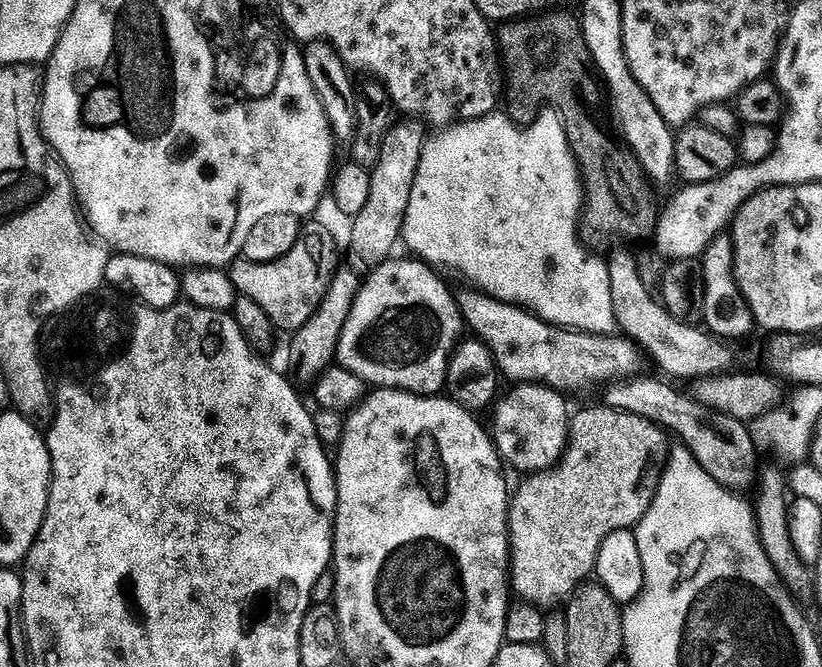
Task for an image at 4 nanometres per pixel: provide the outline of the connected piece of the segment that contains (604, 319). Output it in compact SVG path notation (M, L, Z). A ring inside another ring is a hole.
M555 110L541 111L535 120L527 126L515 124L507 115L493 114L483 116L480 120L466 120L445 127L437 136L429 135L421 152L421 164L414 178L413 190L410 192L409 208L406 210L402 240L408 243L407 250L413 257L419 258L427 265L445 264L456 272L461 272L469 285L475 286L486 296L492 296L502 303L516 304L529 312L536 313L541 319L558 327L576 329L579 332L612 334L617 331L614 303L611 301L610 274L605 259L592 256L576 241L576 227L582 221L582 205L585 203L584 188L576 157L568 144L564 123Z

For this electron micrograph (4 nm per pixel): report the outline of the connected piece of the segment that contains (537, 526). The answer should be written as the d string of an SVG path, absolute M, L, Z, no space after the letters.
M597 406L597 408L584 408L580 413L571 417L568 425L568 437L566 443L562 449L562 455L559 457L558 463L560 465L549 467L547 470L536 470L533 476L528 476L520 485L515 485L514 491L510 496L510 503L508 506L508 542L510 545L510 588L516 596L519 596L521 592L528 592L528 596L539 596L536 593L536 584L556 584L556 596L558 596L562 602L567 601L571 597L580 584L587 581L589 577L595 573L596 559L599 556L600 547L603 544L603 540L607 536L616 531L622 531L624 529L635 529L636 526L644 517L644 513L648 509L649 497L634 496L634 484L639 484L638 474L642 466L650 466L653 463L653 459L664 448L664 435L665 431L656 423L651 420L644 419L643 416L638 414L630 414L629 412L623 412L622 410L614 408L606 408L603 406Z

